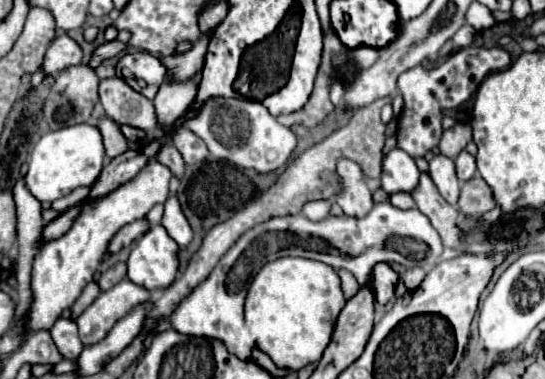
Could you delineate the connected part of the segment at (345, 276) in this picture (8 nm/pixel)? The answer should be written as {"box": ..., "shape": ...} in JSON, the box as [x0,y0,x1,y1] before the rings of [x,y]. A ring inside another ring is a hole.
{"box":[338,270,358,300],"shape":[[[340,270],[338,276],[340,276],[340,280],[342,280],[342,290],[344,290],[346,300],[352,298],[352,296],[356,294],[356,290],[358,290],[358,282],[356,282],[354,274],[350,274],[348,270]]]}

